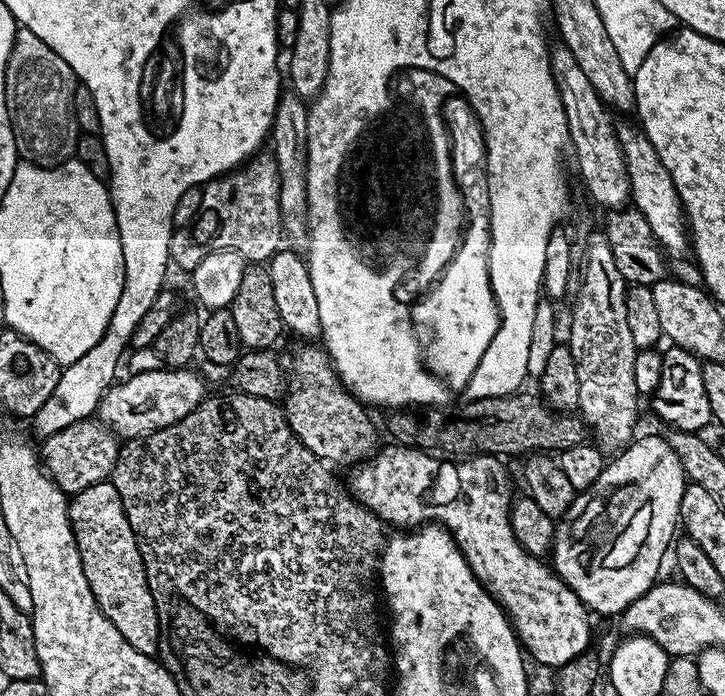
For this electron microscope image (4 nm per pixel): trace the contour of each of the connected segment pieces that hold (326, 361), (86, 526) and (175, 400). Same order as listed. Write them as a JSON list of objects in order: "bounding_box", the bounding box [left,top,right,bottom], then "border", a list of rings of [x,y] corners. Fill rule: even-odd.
[{"bounding_box":[282,342,378,464],"border":[[[308,342],[290,360],[290,373],[286,378],[286,391],[282,397],[284,417],[294,434],[325,462],[337,460],[340,464],[363,462],[377,451],[378,424],[368,417],[369,409],[357,400],[337,376],[332,359],[323,347]]]},{"bounding_box":[68,480,160,657],"border":[[[108,480],[86,486],[86,490],[71,497],[68,517],[72,523],[72,533],[78,546],[86,582],[90,582],[90,590],[102,614],[106,614],[118,634],[122,634],[122,638],[126,638],[126,642],[130,642],[134,650],[155,657],[160,646],[156,603],[148,585],[148,575],[136,535],[130,526],[118,490]]]},{"bounding_box":[98,366,205,440],"border":[[[164,366],[150,370],[146,373],[134,373],[129,375],[126,380],[113,383],[112,387],[105,392],[100,399],[98,409],[98,419],[116,433],[117,437],[124,440],[134,440],[137,436],[145,436],[147,432],[155,432],[157,428],[165,428],[190,414],[205,399],[205,381],[201,379],[195,371],[188,368],[167,368]]]}]

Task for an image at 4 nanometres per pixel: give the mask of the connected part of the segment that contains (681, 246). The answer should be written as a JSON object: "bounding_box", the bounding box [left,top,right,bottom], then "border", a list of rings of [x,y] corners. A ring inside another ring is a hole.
{"bounding_box":[617,127,690,257],"border":[[[617,127],[618,142],[626,158],[626,174],[630,178],[630,204],[638,209],[642,218],[650,222],[650,230],[654,230],[654,238],[661,249],[673,257],[687,257],[690,252],[690,233],[688,217],[684,215],[684,207],[680,201],[678,190],[674,186],[674,178],[670,178],[670,170],[662,166],[654,146],[643,135],[639,127]]]}

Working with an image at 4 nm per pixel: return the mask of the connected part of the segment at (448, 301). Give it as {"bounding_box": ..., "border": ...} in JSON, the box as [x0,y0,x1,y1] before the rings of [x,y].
{"bounding_box":[411,94,500,389],"border":[[[453,94],[444,102],[444,121],[448,127],[448,141],[452,147],[452,173],[460,196],[464,199],[464,236],[460,239],[458,250],[440,275],[439,280],[427,289],[428,292],[415,305],[411,305],[412,323],[424,328],[432,337],[426,340],[422,355],[428,371],[432,372],[448,385],[449,389],[467,389],[474,370],[478,370],[478,362],[482,362],[482,354],[486,354],[486,346],[494,338],[500,325],[500,310],[496,307],[496,295],[492,292],[492,283],[488,273],[488,251],[490,250],[490,230],[488,229],[488,167],[486,166],[486,146],[484,145],[484,127],[480,124],[478,114],[465,100],[463,95]]]}

